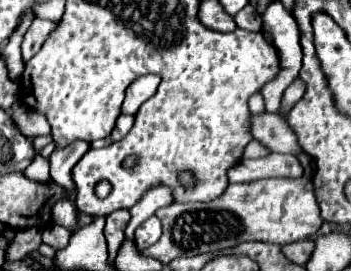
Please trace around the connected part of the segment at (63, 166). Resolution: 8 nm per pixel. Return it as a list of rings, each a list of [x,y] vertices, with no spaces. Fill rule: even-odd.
[[[73,141],[71,145],[63,147],[63,149],[55,149],[49,157],[51,163],[51,177],[57,185],[61,185],[63,189],[69,191],[69,201],[75,205],[77,199],[77,187],[73,183],[73,175],[71,169],[75,167],[75,163],[87,153],[89,143],[87,141]]]

